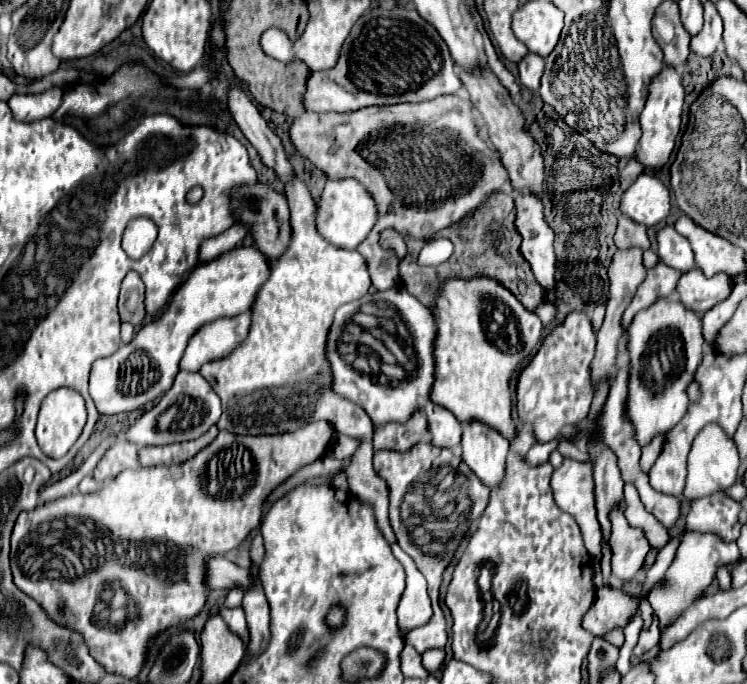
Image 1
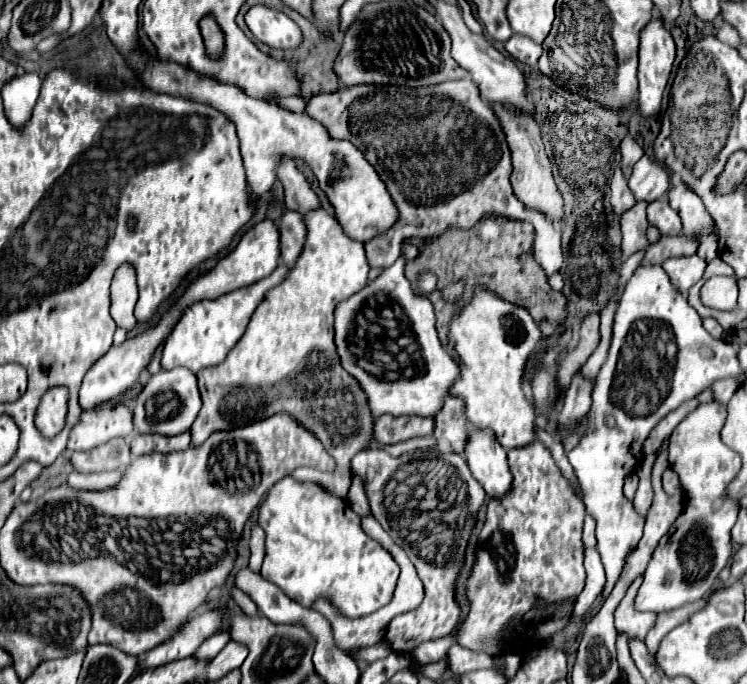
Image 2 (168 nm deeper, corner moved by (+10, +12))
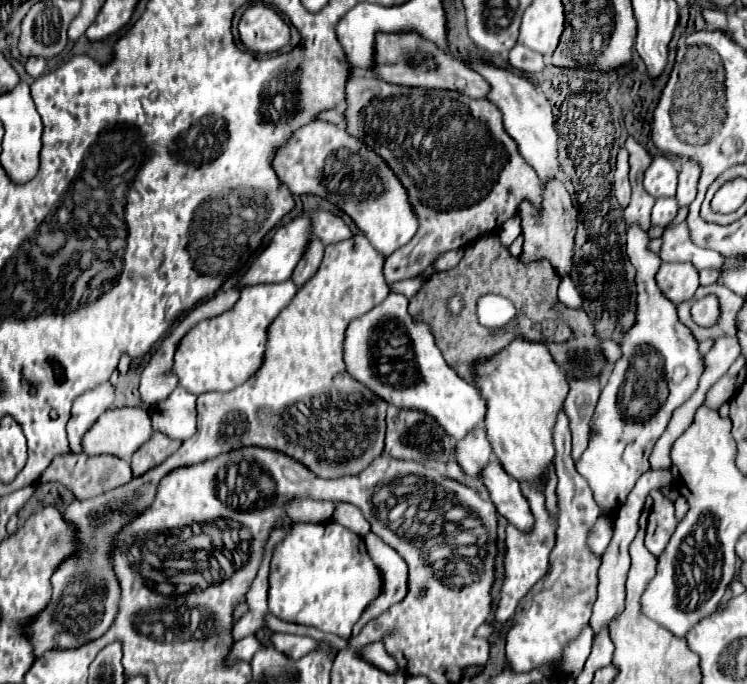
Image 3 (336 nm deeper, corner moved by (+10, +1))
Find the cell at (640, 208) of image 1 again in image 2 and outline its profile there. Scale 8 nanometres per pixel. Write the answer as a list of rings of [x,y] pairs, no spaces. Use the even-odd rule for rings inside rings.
[[[643,156],[635,166],[633,174],[629,178],[629,190],[633,192],[635,200],[645,200],[651,204],[653,200],[659,200],[669,190],[669,170],[655,162],[649,156]]]

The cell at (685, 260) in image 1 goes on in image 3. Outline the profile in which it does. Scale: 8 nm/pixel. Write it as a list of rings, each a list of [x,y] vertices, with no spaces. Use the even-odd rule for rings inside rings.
[[[665,197],[665,199],[657,199],[655,207],[653,207],[653,215],[651,215],[651,223],[659,225],[659,227],[667,227],[673,217],[677,215],[677,199],[675,197]]]

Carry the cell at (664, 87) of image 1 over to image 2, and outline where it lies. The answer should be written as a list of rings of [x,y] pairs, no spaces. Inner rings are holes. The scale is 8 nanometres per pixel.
[[[653,18],[641,32],[641,46],[639,46],[639,70],[637,70],[637,78],[639,78],[639,114],[643,118],[655,118],[661,110],[661,96],[663,90],[669,82],[671,76],[671,68],[675,62],[675,44],[673,38],[669,34],[669,30],[665,30],[665,26],[661,24],[661,18]]]

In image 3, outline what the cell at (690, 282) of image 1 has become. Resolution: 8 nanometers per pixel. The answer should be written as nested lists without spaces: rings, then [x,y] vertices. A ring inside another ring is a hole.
[[[661,263],[655,279],[663,295],[675,305],[693,299],[699,287],[699,273],[693,263]]]

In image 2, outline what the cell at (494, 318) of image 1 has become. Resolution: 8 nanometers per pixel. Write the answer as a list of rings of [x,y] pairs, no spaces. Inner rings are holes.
[[[477,284],[477,288],[473,288],[471,302],[467,302],[451,318],[447,338],[449,338],[449,346],[455,348],[455,352],[457,352],[457,356],[453,356],[453,360],[457,360],[459,368],[461,368],[457,380],[449,388],[449,394],[463,400],[465,418],[469,420],[469,426],[493,430],[497,440],[501,442],[501,446],[507,450],[533,442],[535,408],[531,406],[531,400],[527,400],[525,392],[523,392],[525,362],[541,346],[541,330],[537,328],[533,316],[529,316],[529,312],[525,308],[509,304],[507,300],[501,300],[501,296],[497,296],[495,292],[489,292],[489,288],[485,288],[485,286]]]

